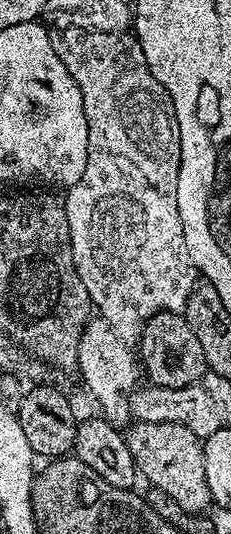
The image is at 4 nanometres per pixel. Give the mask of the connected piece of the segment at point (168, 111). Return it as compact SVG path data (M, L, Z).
M62 26L56 32L50 33L51 48L63 64L67 64L67 72L79 84L79 92L83 92L83 112L87 116L87 168L83 176L75 185L68 187L64 195L63 205L67 212L67 224L71 236L71 248L75 268L79 272L79 280L83 280L83 288L87 288L87 296L93 302L96 313L115 328L115 332L126 340L140 339L141 330L151 316L161 310L176 311L184 308L191 296L194 286L199 281L199 271L191 260L191 252L187 248L187 240L183 236L183 220L179 220L179 204L177 203L177 189L179 188L179 168L181 167L181 141L179 140L179 124L175 116L173 101L168 92L151 76L151 68L147 68L147 56L143 56L143 48L132 33L122 32L112 34L102 30L88 30L74 26Z

